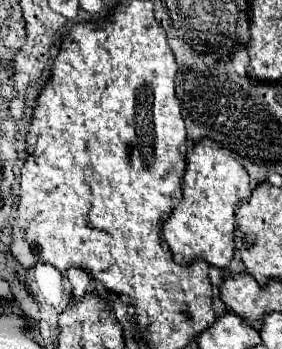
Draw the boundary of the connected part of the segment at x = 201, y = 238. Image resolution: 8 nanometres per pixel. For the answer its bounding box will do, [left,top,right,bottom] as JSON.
[164,139,252,269]

